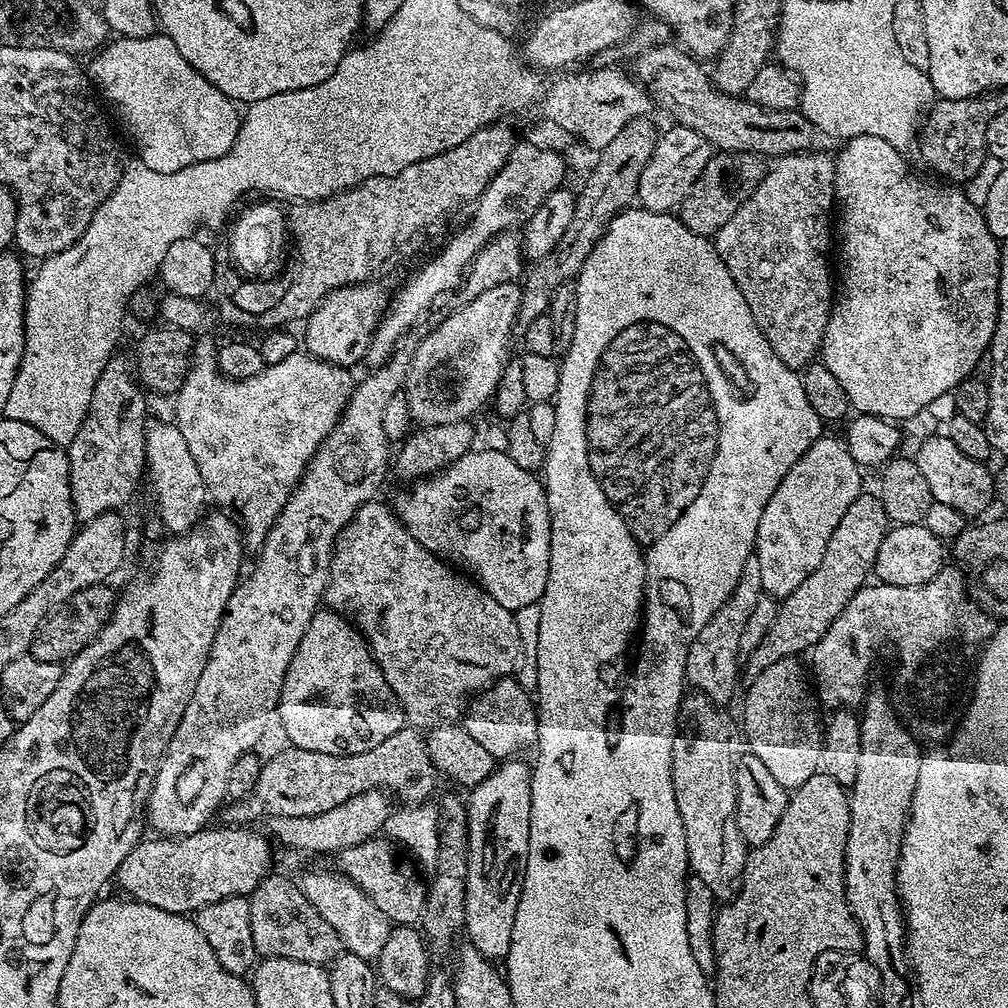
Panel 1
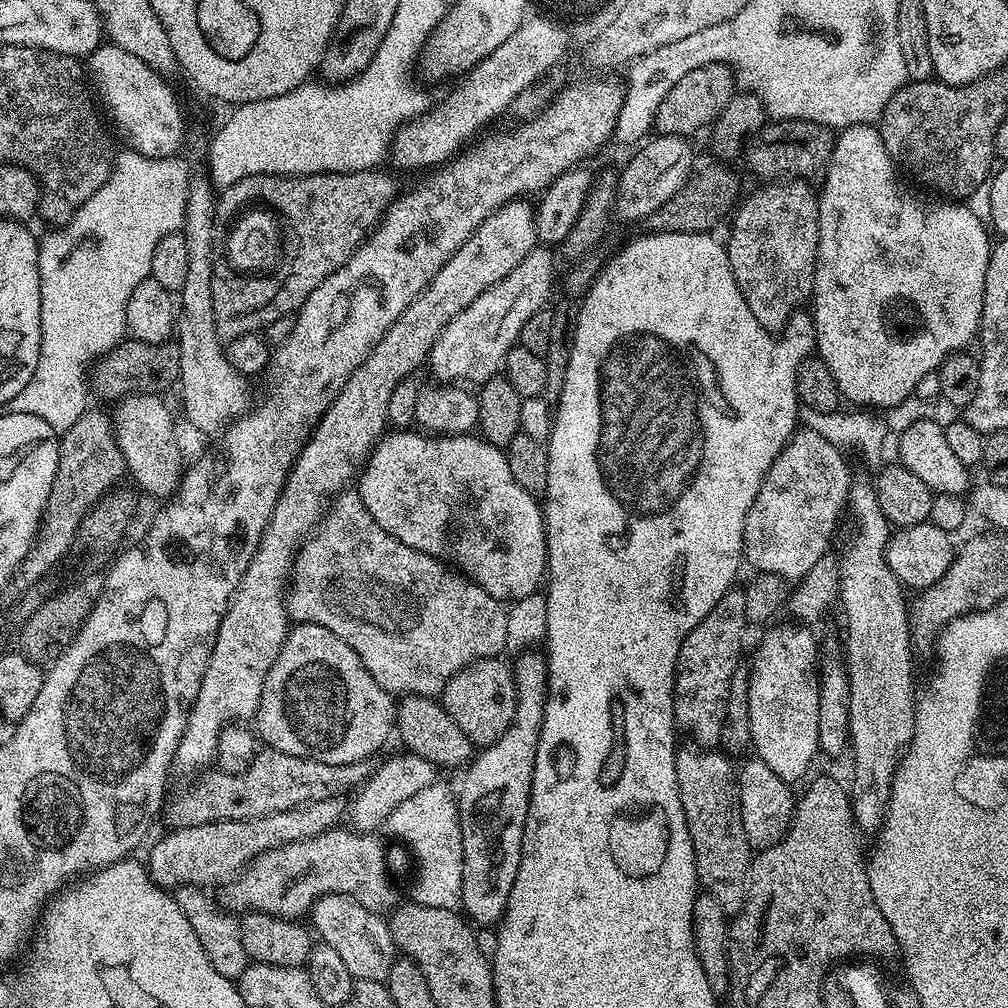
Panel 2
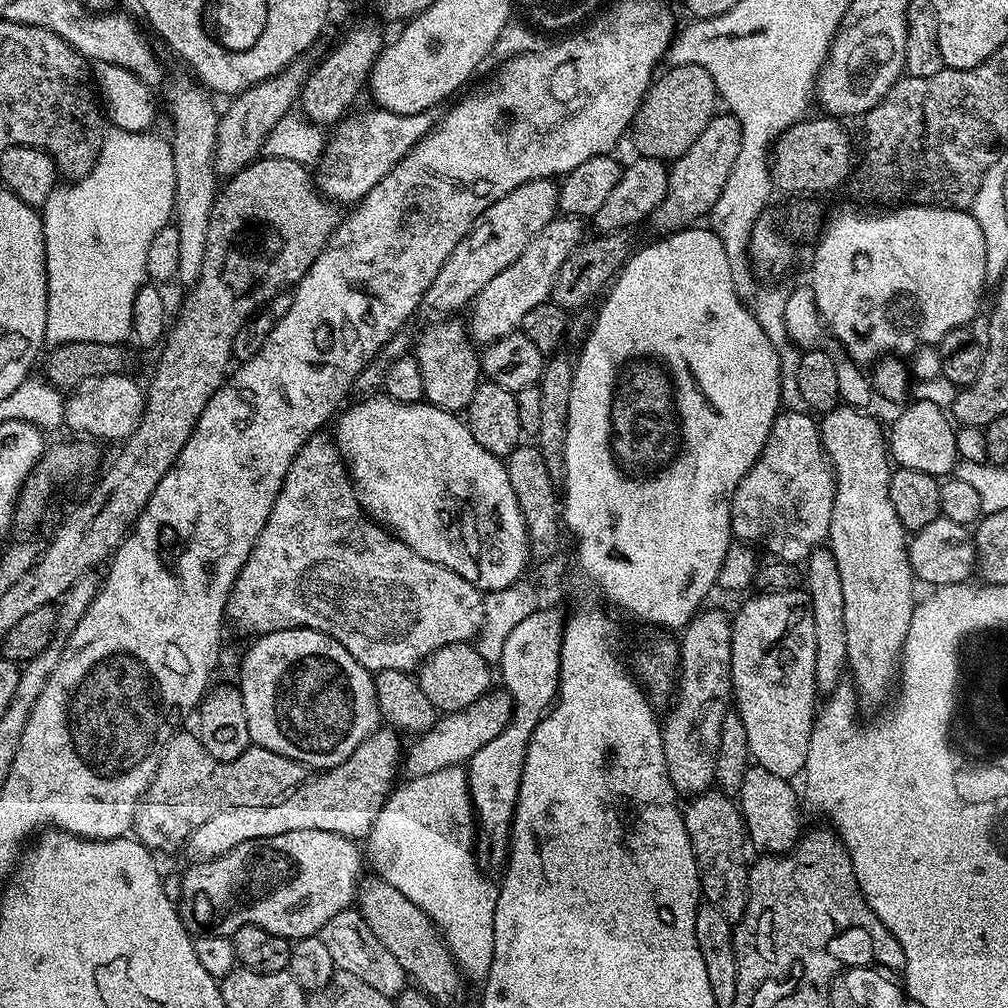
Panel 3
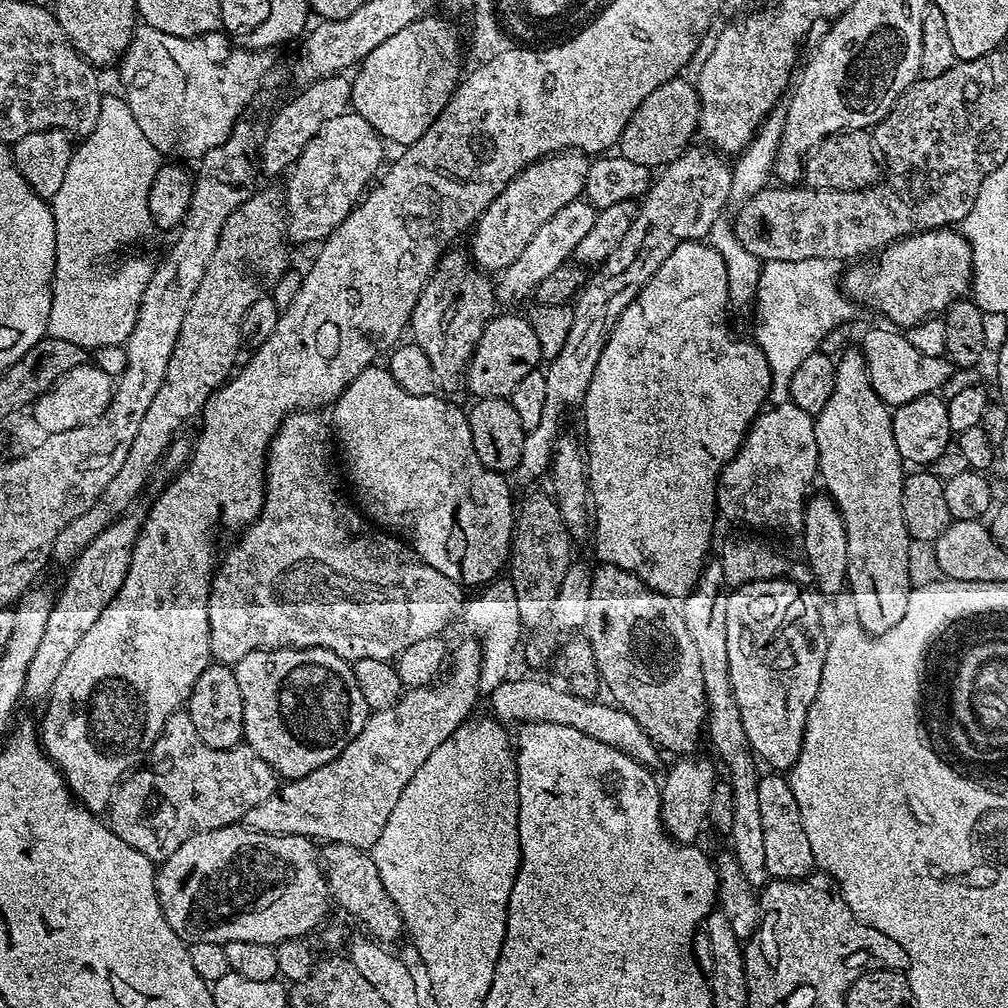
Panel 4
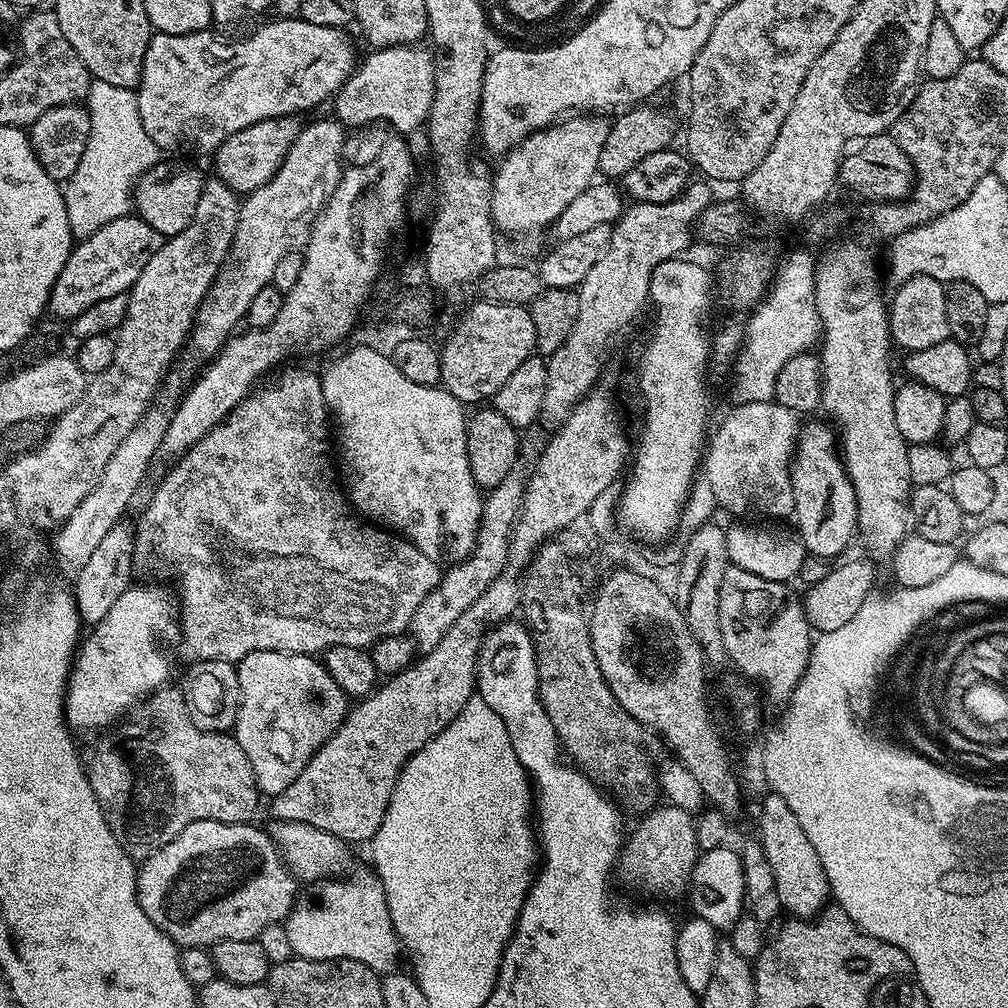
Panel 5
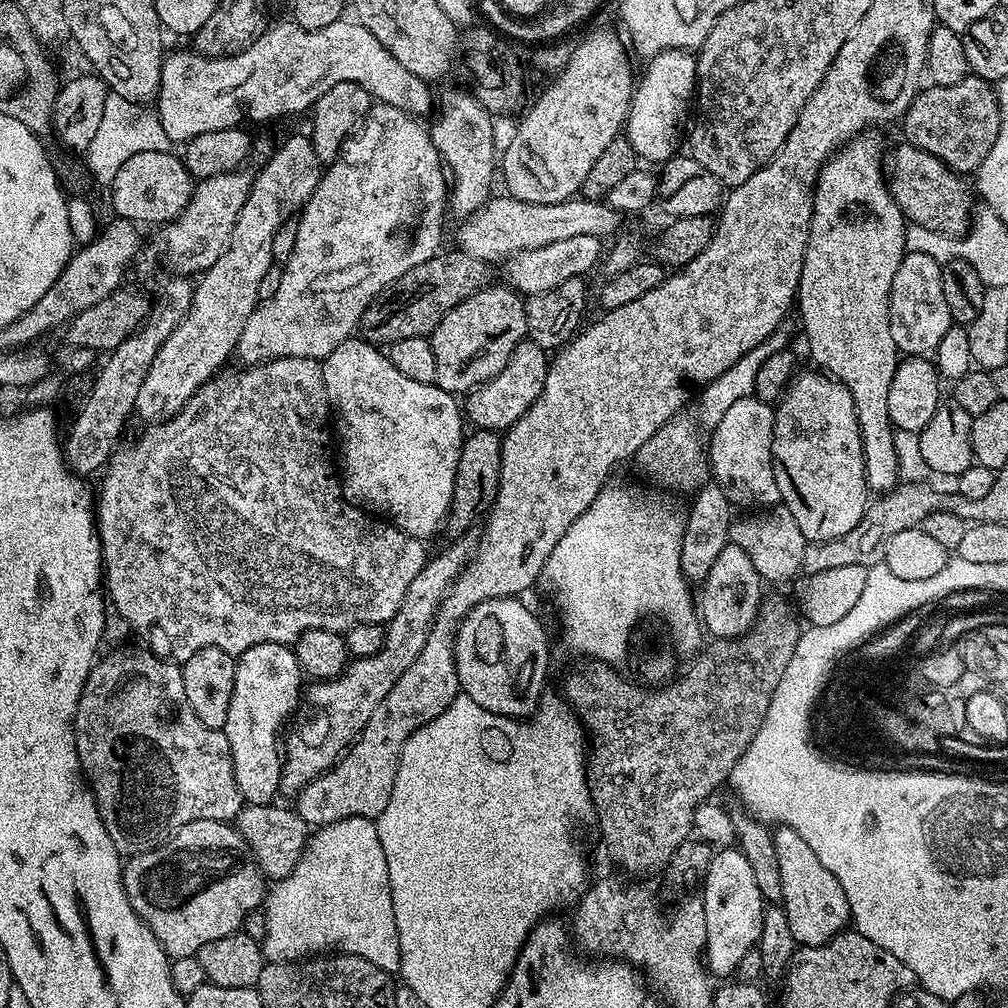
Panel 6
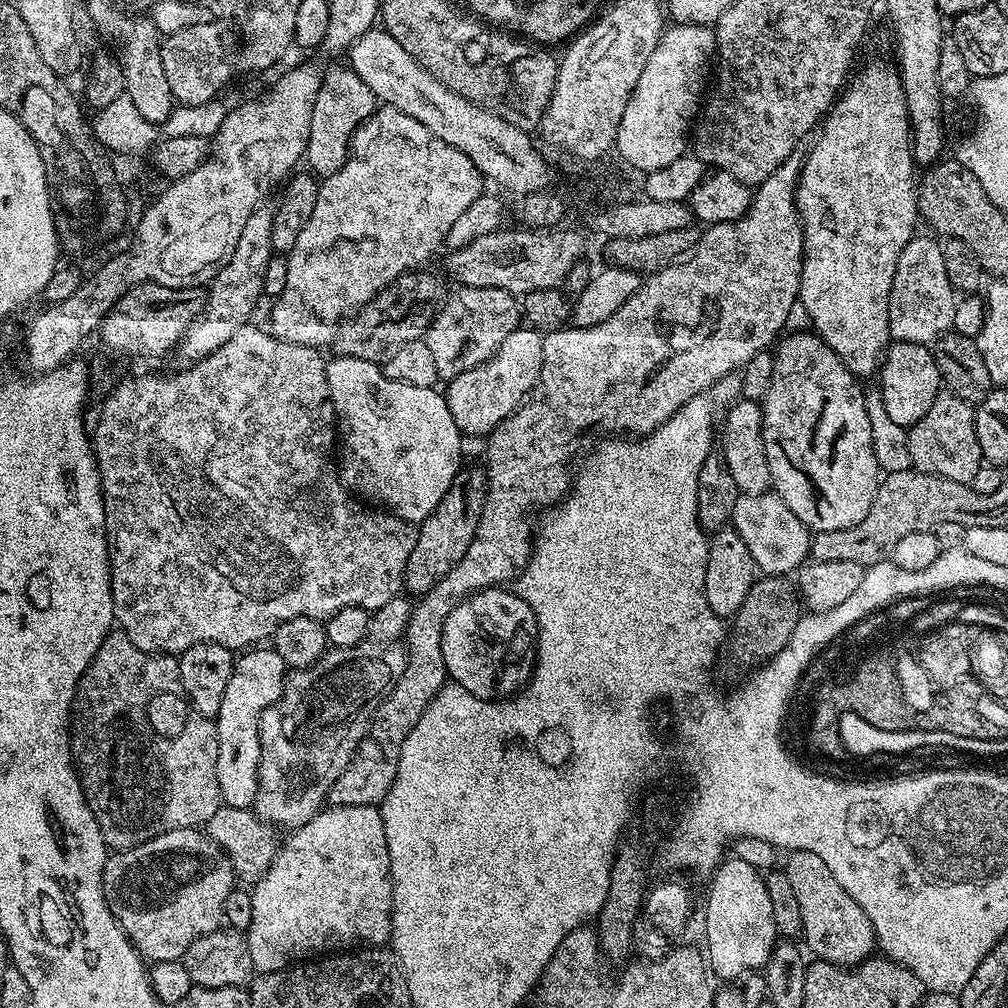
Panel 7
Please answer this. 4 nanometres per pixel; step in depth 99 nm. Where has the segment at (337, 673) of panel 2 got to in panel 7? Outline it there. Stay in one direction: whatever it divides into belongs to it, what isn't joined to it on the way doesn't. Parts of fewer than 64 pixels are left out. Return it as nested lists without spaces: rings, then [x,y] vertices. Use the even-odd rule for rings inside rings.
[[[253,646],[241,651],[235,659],[230,674],[230,682],[226,682],[226,691],[222,693],[222,706],[218,706],[215,718],[218,734],[218,790],[221,801],[229,808],[252,808],[258,794],[258,766],[260,765],[260,716],[278,698],[284,689],[286,669],[282,658],[278,658],[276,649],[271,646]]]

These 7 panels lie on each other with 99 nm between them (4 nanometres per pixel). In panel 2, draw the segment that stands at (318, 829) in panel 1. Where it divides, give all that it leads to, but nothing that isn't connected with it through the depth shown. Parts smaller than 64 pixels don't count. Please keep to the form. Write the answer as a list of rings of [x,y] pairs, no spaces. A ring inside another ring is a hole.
[[[404,750],[401,756],[392,756],[381,762],[369,775],[368,779],[355,789],[356,796],[346,808],[346,820],[357,832],[376,832],[387,821],[395,808],[402,806],[406,798],[414,798],[418,790],[426,790],[426,786],[437,783],[438,769],[426,758]],[[349,820],[349,821],[348,821]]]

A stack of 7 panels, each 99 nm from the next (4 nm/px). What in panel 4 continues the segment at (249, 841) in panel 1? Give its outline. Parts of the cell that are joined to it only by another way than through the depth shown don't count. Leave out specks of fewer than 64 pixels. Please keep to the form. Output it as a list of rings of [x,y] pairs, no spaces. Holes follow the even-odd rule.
[[[476,638],[464,640],[457,648],[453,647],[450,652],[450,667],[443,673],[442,678],[427,684],[424,688],[409,688],[401,695],[400,699],[394,701],[388,708],[373,711],[368,717],[366,726],[340,751],[338,758],[326,762],[326,766],[318,766],[318,770],[314,770],[297,780],[287,781],[278,791],[270,794],[270,798],[266,798],[266,802],[262,802],[257,808],[244,815],[243,827],[252,828],[256,832],[274,834],[275,836],[307,836],[316,842],[345,844],[346,846],[358,846],[359,848],[370,850],[374,846],[374,842],[378,842],[378,834],[382,834],[382,826],[386,826],[386,818],[390,818],[390,810],[394,810],[394,805],[398,802],[402,790],[406,788],[406,782],[410,782],[410,778],[418,772],[418,766],[422,766],[422,762],[426,762],[426,758],[430,758],[430,754],[434,754],[434,750],[438,750],[438,746],[442,746],[442,742],[446,742],[446,738],[450,738],[450,734],[454,734],[454,730],[458,730],[458,726],[462,726],[464,721],[469,719],[469,716],[473,713],[471,712],[472,706],[475,704],[476,698],[478,699],[481,695],[479,690],[479,668],[482,666],[482,654],[481,642]]]

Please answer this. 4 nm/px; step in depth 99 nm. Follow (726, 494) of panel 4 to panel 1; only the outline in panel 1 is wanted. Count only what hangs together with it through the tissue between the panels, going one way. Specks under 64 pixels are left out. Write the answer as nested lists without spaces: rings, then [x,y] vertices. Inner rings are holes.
[[[823,436],[809,443],[806,454],[802,454],[802,458],[794,462],[786,478],[782,478],[782,482],[774,490],[770,502],[766,502],[762,518],[758,518],[754,558],[758,562],[758,570],[762,570],[764,591],[773,598],[788,596],[794,590],[798,590],[798,586],[802,586],[802,582],[806,582],[810,574],[814,574],[818,562],[822,562],[822,554],[826,554],[830,534],[834,534],[838,522],[842,522],[842,514],[846,514],[850,502],[854,502],[854,498],[858,498],[862,491],[862,469],[854,462],[849,445],[844,445],[832,436]]]

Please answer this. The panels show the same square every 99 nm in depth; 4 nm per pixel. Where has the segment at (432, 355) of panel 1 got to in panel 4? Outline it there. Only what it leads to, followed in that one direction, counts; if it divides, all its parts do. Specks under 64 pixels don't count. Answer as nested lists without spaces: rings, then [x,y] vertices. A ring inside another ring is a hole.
[[[581,198],[562,206],[562,210],[554,214],[554,218],[546,218],[546,222],[538,226],[538,234],[534,234],[534,238],[526,242],[526,250],[522,250],[522,254],[518,254],[518,258],[514,258],[514,262],[510,262],[510,266],[499,273],[494,284],[497,301],[504,305],[526,299],[531,292],[533,295],[534,290],[539,289],[542,278],[554,274],[554,270],[571,261],[578,242],[582,242],[584,235],[590,231],[590,226],[594,226],[597,211],[593,204]]]

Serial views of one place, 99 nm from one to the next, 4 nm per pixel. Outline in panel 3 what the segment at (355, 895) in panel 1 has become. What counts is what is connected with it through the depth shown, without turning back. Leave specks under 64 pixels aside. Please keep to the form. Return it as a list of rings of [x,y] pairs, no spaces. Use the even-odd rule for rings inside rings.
[[[349,910],[334,914],[326,926],[318,935],[322,942],[326,942],[326,947],[330,949],[330,958],[334,958],[337,969],[346,974],[354,974],[354,978],[362,978],[362,982],[367,982],[373,990],[378,990],[378,994],[386,994],[395,998],[406,986],[406,973],[402,966],[398,966],[398,958],[378,942],[377,936],[366,926],[366,922],[360,917],[359,911]]]

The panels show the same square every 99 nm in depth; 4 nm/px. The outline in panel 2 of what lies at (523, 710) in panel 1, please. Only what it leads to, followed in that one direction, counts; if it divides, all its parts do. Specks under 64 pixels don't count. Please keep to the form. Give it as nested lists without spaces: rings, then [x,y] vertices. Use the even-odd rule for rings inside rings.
[[[500,658],[478,660],[460,672],[455,672],[446,682],[442,703],[446,714],[472,740],[473,745],[487,746],[502,738],[515,714],[517,690],[513,669]]]

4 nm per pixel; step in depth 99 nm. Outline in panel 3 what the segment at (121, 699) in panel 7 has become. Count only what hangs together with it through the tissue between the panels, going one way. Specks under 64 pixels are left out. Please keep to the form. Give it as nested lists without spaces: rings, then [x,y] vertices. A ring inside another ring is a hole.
[[[177,731],[168,741],[158,770],[136,806],[132,823],[135,839],[153,853],[176,852],[179,848],[181,851],[187,845],[188,836],[206,818],[214,818],[214,814],[234,806],[265,808],[293,792],[306,779],[305,765],[274,754],[274,750],[249,746],[236,760],[222,762],[200,745],[199,735],[191,736],[184,731]]]

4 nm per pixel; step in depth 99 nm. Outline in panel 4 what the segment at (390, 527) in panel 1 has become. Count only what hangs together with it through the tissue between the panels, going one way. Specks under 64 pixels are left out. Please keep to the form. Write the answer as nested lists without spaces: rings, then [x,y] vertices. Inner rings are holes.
[[[297,410],[297,411],[295,411],[295,412],[291,412],[291,414],[289,414],[289,416],[285,416],[285,417],[284,417],[284,420],[283,420],[283,421],[281,421],[281,423],[280,423],[280,428],[279,428],[279,429],[277,429],[277,431],[276,431],[276,435],[275,435],[275,436],[273,436],[273,438],[272,438],[272,443],[271,443],[271,444],[269,444],[269,446],[268,446],[268,455],[267,455],[267,457],[266,457],[266,471],[265,471],[265,474],[264,474],[264,505],[263,505],[263,506],[262,506],[262,510],[261,510],[261,511],[260,511],[260,515],[259,515],[259,516],[257,516],[257,517],[256,517],[256,519],[255,519],[255,520],[253,520],[253,521],[252,521],[252,523],[251,523],[251,524],[249,524],[249,525],[247,525],[247,527],[245,527],[245,528],[244,528],[244,529],[243,529],[243,532],[244,532],[244,537],[242,537],[242,538],[241,538],[241,540],[240,540],[240,541],[238,541],[238,542],[237,542],[237,544],[236,544],[236,545],[234,545],[234,546],[233,546],[233,548],[232,548],[232,549],[230,549],[230,550],[229,550],[229,552],[228,552],[228,553],[226,553],[226,554],[225,554],[225,556],[224,556],[224,553],[223,553],[223,556],[222,556],[222,559],[221,559],[221,560],[220,560],[220,561],[219,561],[219,563],[217,563],[217,566],[216,566],[216,571],[215,571],[215,573],[214,573],[214,575],[213,575],[213,577],[212,577],[212,587],[211,587],[211,589],[210,589],[210,591],[209,591],[209,593],[208,593],[208,621],[209,621],[209,622],[210,622],[210,630],[211,630],[211,631],[212,631],[212,660],[213,660],[213,661],[216,661],[216,662],[219,662],[219,663],[222,663],[222,664],[227,664],[227,665],[229,665],[229,666],[235,666],[235,664],[237,664],[237,663],[238,663],[238,662],[239,662],[239,661],[240,661],[240,660],[241,660],[241,659],[242,659],[242,658],[244,658],[244,657],[245,657],[245,656],[246,656],[246,654],[250,654],[250,653],[251,653],[251,652],[253,652],[253,651],[254,651],[254,650],[262,650],[262,649],[263,649],[263,648],[325,648],[325,649],[326,649],[326,650],[330,650],[330,651],[331,651],[331,652],[333,652],[333,653],[334,653],[334,654],[338,654],[338,655],[339,655],[339,656],[341,656],[341,658],[342,658],[342,659],[343,659],[343,660],[346,660],[346,661],[349,661],[349,662],[355,662],[355,661],[357,661],[357,660],[365,660],[365,659],[366,659],[366,658],[378,658],[378,659],[379,659],[379,660],[387,660],[387,661],[391,661],[391,660],[392,660],[392,659],[393,659],[393,658],[395,658],[395,657],[396,657],[396,655],[397,655],[397,654],[398,654],[398,653],[399,653],[399,652],[401,652],[401,651],[402,651],[402,650],[404,650],[404,649],[405,649],[405,648],[406,648],[406,646],[414,646],[414,642],[422,642],[422,638],[430,638],[430,637],[431,637],[431,636],[440,636],[440,635],[441,635],[441,633],[443,633],[443,631],[442,631],[442,630],[443,630],[443,628],[444,628],[444,627],[446,627],[446,626],[447,626],[447,624],[448,624],[448,623],[450,623],[450,622],[451,622],[451,620],[452,620],[452,619],[454,619],[454,618],[455,618],[455,616],[456,616],[456,618],[457,618],[457,616],[458,616],[458,613],[459,613],[459,612],[460,612],[460,611],[461,611],[461,608],[462,608],[462,599],[461,599],[461,600],[460,600],[460,592],[462,592],[462,588],[461,588],[461,585],[459,585],[459,584],[457,584],[457,583],[456,583],[456,581],[455,581],[455,580],[451,580],[451,579],[450,579],[450,578],[446,578],[446,574],[438,574],[438,570],[434,570],[434,566],[430,566],[430,565],[429,565],[429,564],[428,564],[428,563],[427,563],[427,562],[425,562],[425,560],[423,560],[423,558],[422,558],[422,557],[421,557],[421,556],[418,556],[418,555],[416,555],[416,553],[415,553],[415,552],[413,552],[413,551],[412,551],[412,549],[411,549],[411,547],[409,547],[409,545],[408,545],[408,544],[407,544],[407,543],[405,543],[405,541],[404,541],[404,540],[403,540],[403,539],[401,539],[401,537],[400,537],[400,536],[399,536],[399,535],[396,535],[396,534],[389,534],[389,533],[388,533],[388,532],[387,532],[387,531],[384,531],[384,530],[377,530],[377,529],[376,529],[376,528],[375,528],[375,527],[373,527],[373,525],[372,525],[372,524],[371,524],[371,523],[369,523],[369,521],[368,521],[368,520],[367,520],[367,519],[365,519],[365,517],[364,517],[364,516],[363,516],[363,515],[361,515],[361,513],[360,513],[360,512],[359,512],[359,511],[357,511],[357,509],[356,509],[356,508],[355,508],[355,507],[353,507],[353,505],[352,505],[352,504],[351,504],[351,503],[350,503],[350,500],[349,500],[349,504],[350,504],[350,505],[348,505],[348,500],[347,500],[347,498],[346,498],[346,497],[344,497],[344,492],[343,492],[343,490],[342,490],[342,489],[340,489],[340,480],[339,480],[339,478],[338,478],[338,477],[336,477],[336,472],[335,472],[335,470],[334,470],[334,469],[332,469],[332,452],[333,452],[333,456],[334,456],[334,444],[333,444],[333,441],[332,441],[332,440],[331,440],[331,439],[330,439],[330,428],[329,428],[329,425],[328,425],[328,424],[327,424],[327,423],[326,423],[326,420],[325,420],[325,417],[324,417],[324,420],[323,420],[323,418],[322,418],[322,417],[320,417],[320,416],[316,416],[316,415],[320,415],[320,414],[317,414],[317,413],[316,413],[316,412],[315,412],[315,411],[312,411],[312,410]]]

